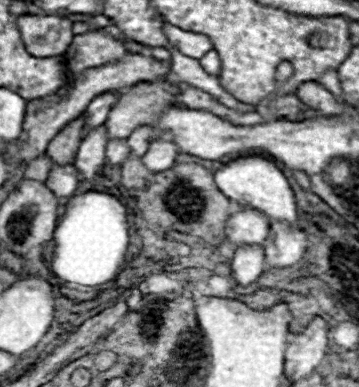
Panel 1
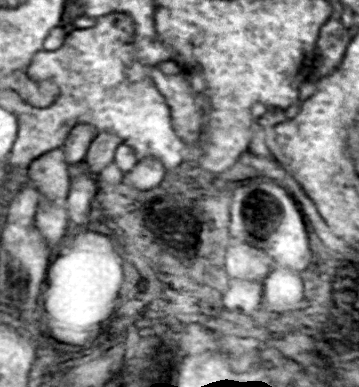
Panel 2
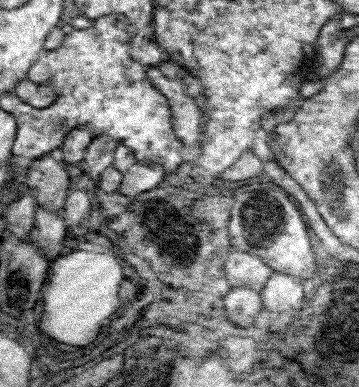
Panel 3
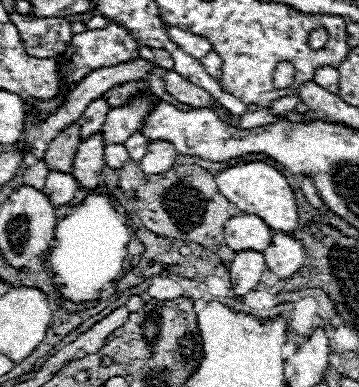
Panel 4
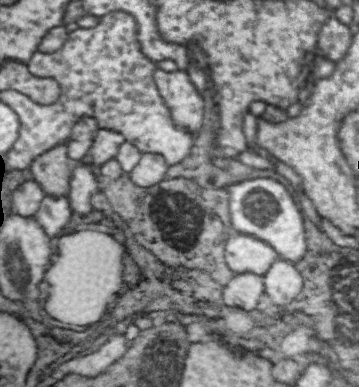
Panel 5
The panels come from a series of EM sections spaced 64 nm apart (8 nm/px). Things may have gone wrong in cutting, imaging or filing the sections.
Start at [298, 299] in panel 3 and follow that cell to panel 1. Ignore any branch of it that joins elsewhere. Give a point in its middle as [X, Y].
[286, 245]

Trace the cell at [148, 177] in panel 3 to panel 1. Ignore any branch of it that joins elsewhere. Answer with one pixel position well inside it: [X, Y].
[163, 154]

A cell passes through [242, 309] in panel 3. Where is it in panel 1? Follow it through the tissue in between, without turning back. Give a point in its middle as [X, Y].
[248, 262]

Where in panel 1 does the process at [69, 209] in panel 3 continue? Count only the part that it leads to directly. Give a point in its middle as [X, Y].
[90, 159]

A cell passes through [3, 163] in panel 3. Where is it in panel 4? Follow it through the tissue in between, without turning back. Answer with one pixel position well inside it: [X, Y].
[4, 112]

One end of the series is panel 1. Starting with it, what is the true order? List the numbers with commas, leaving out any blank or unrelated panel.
1, 4, 5, 2, 3

